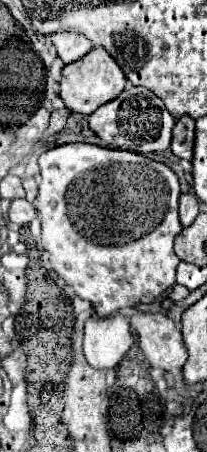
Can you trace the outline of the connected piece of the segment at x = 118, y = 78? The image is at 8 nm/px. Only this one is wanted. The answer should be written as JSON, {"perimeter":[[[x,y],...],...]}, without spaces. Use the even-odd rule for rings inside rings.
{"perimeter":[[[95,47],[87,55],[83,55],[81,59],[63,67],[63,79],[61,79],[61,93],[59,95],[65,103],[65,107],[71,109],[73,113],[91,115],[97,107],[115,99],[123,91],[125,83],[127,83],[125,73],[117,65],[117,61],[103,47]]]}

